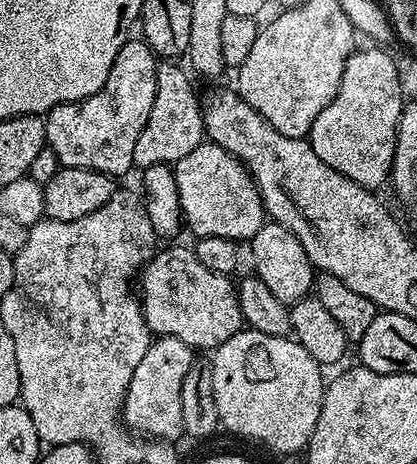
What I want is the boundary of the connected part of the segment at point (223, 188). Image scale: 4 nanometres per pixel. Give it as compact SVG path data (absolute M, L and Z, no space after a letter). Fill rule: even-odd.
M202 140L195 152L187 152L183 160L172 167L175 184L179 190L179 204L187 230L197 238L223 236L241 244L251 240L266 221L261 193L253 183L249 170L238 158L231 156L219 144Z

